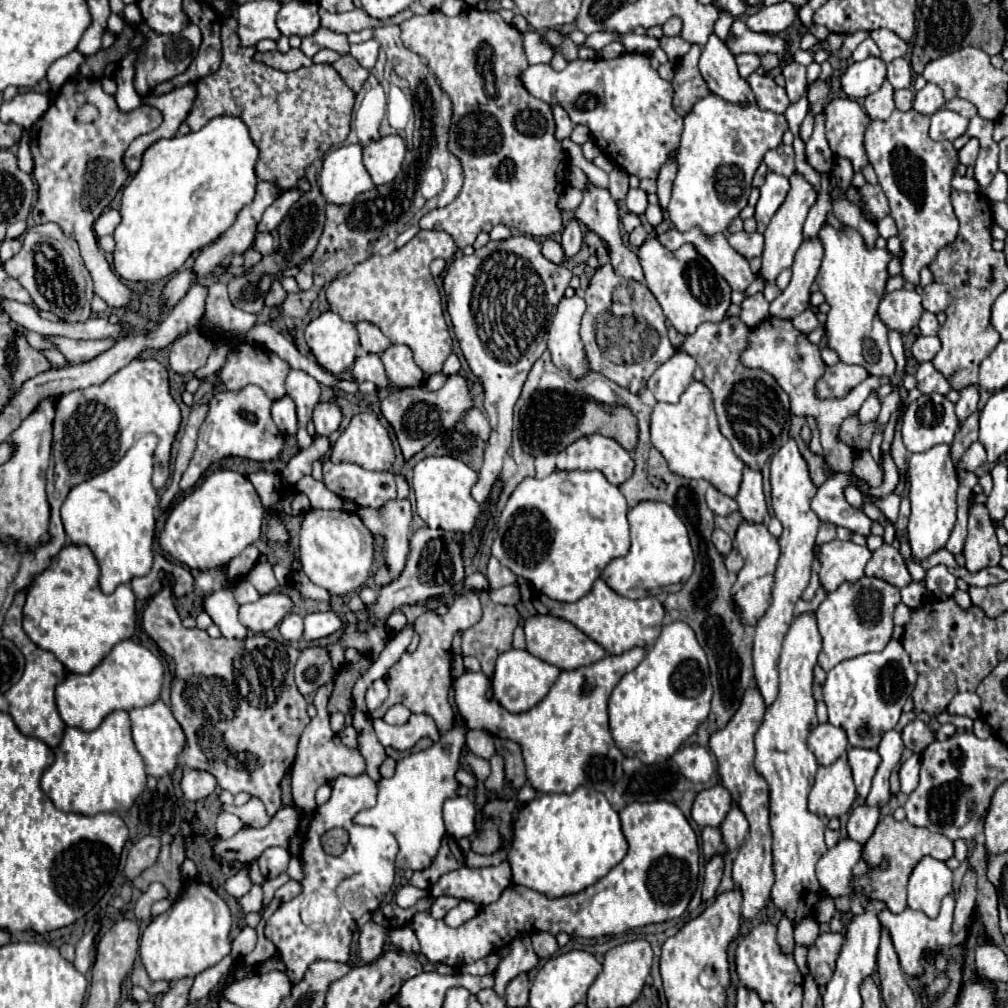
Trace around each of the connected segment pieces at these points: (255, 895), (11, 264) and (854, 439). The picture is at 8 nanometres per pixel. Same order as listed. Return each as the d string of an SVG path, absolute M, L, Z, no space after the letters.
M252 886L252 890L240 898L240 906L242 910L248 912L260 912L262 910L262 886Z
M50 222L50 224L28 228L28 232L24 234L22 250L4 264L4 270L6 270L8 276L16 278L30 292L30 296L34 298L34 304L36 304L38 310L50 310L56 316L64 318L66 322L84 322L84 320L90 318L90 302L94 296L92 278L86 270L84 262L82 262L78 244L74 240L66 238L58 224Z
M848 416L842 424L840 424L840 432L838 432L838 438L848 444L856 454L862 452L862 450L868 450L870 446L870 440L876 432L876 422L868 422L868 424L862 424L858 420L858 416Z

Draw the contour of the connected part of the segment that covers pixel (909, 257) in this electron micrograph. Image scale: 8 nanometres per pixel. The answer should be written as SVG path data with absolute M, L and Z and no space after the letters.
M894 110L884 122L870 122L864 146L870 164L878 174L878 182L890 202L890 216L896 220L898 238L902 242L902 278L918 284L920 270L928 266L940 248L950 246L958 234L958 218L950 204L952 172L958 164L958 150L952 142L934 142L928 136L930 118L916 110Z

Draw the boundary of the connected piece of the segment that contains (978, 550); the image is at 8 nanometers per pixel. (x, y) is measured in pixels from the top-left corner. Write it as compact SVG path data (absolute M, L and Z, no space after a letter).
M972 504L968 512L968 538L964 546L966 570L978 572L986 566L998 566L1002 554L996 540L996 530L990 522L984 504Z

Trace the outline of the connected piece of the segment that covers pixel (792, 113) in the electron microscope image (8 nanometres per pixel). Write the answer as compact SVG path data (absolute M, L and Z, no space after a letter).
M807 90L796 104L790 104L788 110L784 112L784 116L786 116L788 124L790 124L790 132L794 136L798 134L798 128L800 128L800 124L802 124L802 120L804 120L806 114L808 114Z

